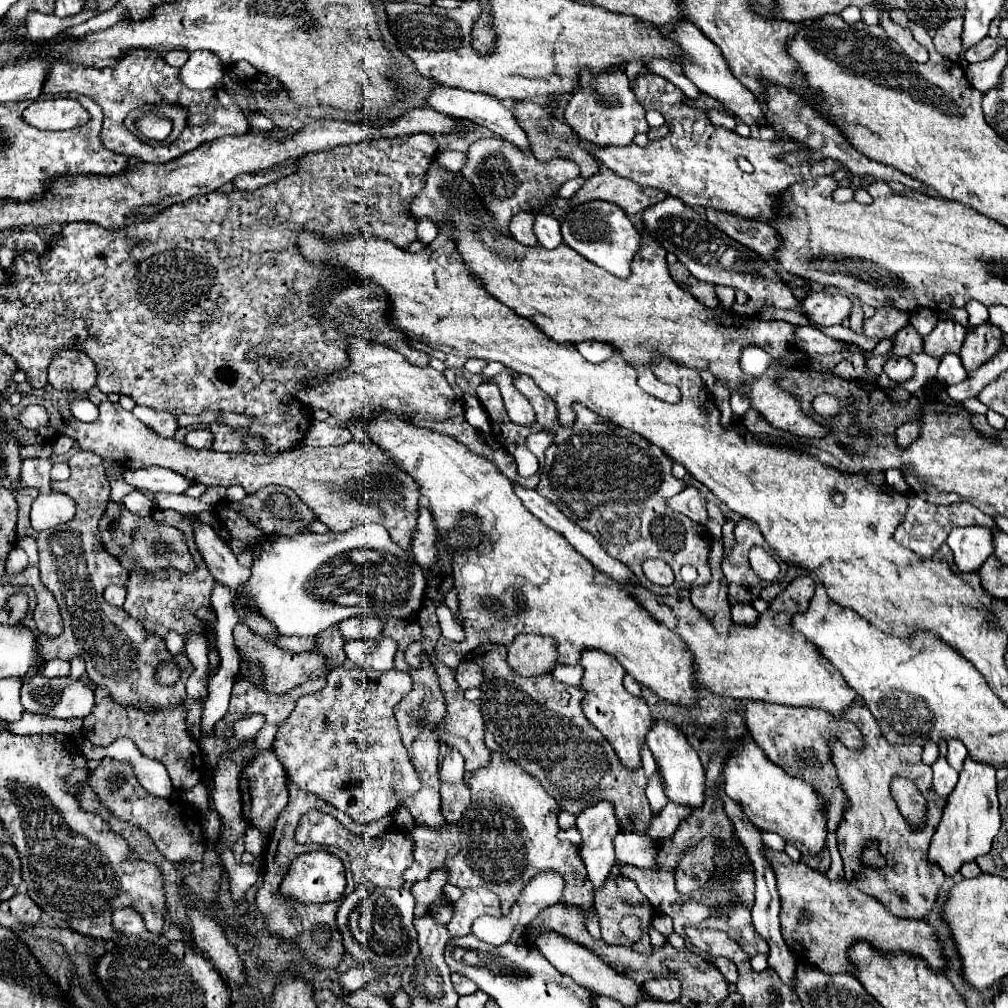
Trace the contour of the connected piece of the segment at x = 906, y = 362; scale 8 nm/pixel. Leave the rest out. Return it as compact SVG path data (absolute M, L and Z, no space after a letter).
M892 357L884 365L884 373L894 381L894 383L906 383L914 377L914 363L908 357Z

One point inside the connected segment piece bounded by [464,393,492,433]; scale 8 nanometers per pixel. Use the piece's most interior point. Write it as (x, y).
(475, 415)

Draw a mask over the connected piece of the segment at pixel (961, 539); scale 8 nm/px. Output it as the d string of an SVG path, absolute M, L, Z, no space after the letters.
M956 527L946 541L962 573L978 571L994 553L994 531L988 527Z

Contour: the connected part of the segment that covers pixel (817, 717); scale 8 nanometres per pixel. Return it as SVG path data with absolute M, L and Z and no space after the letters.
M746 701L744 705L744 717L748 723L748 731L754 739L754 743L764 751L764 755L776 763L780 769L784 769L792 777L808 779L826 799L830 799L828 809L828 829L834 831L838 823L842 821L842 815L850 803L846 797L836 767L830 757L830 739L848 739L848 749L860 749L864 747L862 733L856 725L848 723L846 719L834 717L822 709L810 709L810 707L786 707L786 705L774 705L764 701Z

